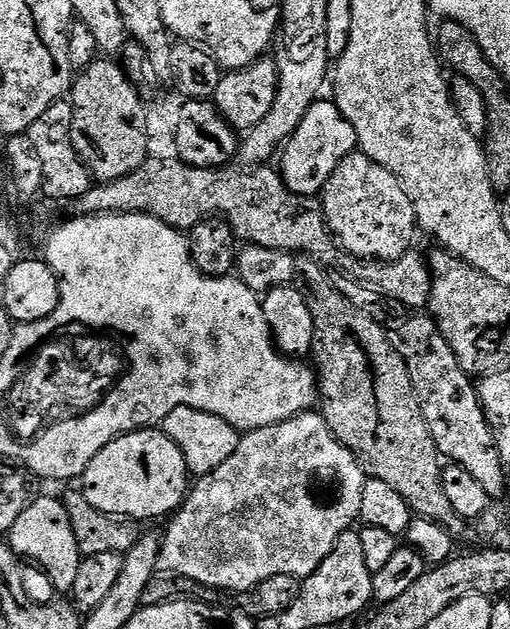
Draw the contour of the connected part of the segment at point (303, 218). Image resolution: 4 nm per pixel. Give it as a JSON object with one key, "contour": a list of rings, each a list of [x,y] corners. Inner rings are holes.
{"contour":[[[147,156],[146,162],[136,171],[124,175],[115,181],[95,184],[90,190],[79,197],[76,202],[77,212],[82,215],[93,215],[107,211],[119,213],[147,213],[153,217],[159,217],[164,223],[168,223],[173,229],[189,231],[207,221],[210,217],[220,215],[221,220],[226,221],[239,242],[259,245],[260,247],[279,249],[280,252],[293,255],[305,255],[314,258],[324,267],[331,270],[346,273],[356,283],[364,283],[372,291],[380,291],[392,301],[397,301],[399,306],[410,308],[410,311],[422,311],[430,303],[430,283],[432,274],[427,258],[422,257],[417,251],[406,253],[395,261],[363,261],[360,257],[352,256],[348,250],[328,232],[327,222],[322,212],[322,202],[318,197],[305,197],[288,191],[288,187],[282,181],[281,172],[272,167],[223,167],[220,169],[205,169],[204,167],[192,167],[188,163],[170,157]]]}

